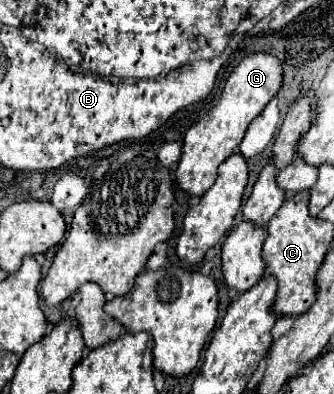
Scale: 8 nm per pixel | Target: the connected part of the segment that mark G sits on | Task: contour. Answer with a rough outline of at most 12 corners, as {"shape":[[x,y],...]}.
{"shape":[[276,55],[244,57],[186,131],[174,173],[202,195],[282,87]]}

